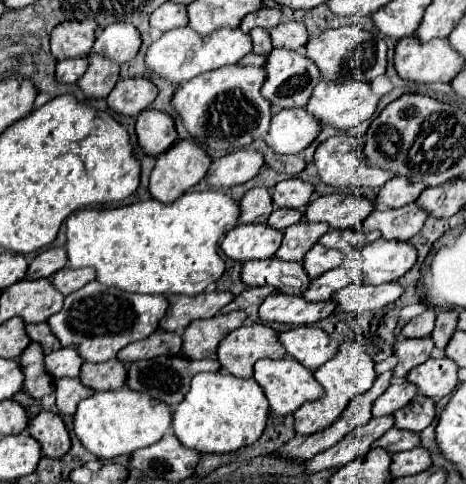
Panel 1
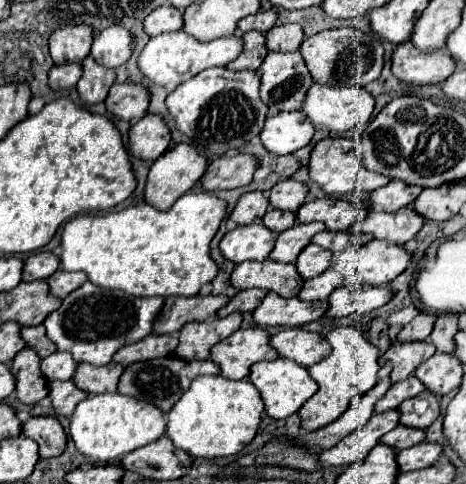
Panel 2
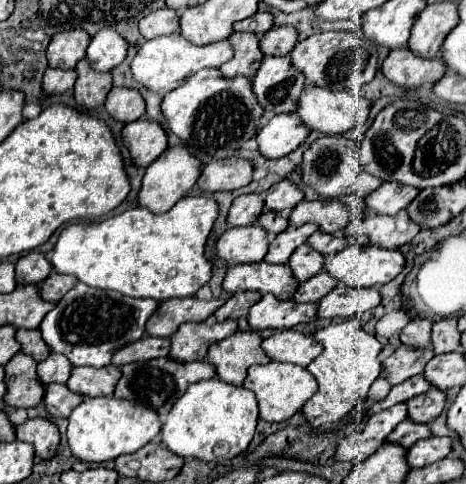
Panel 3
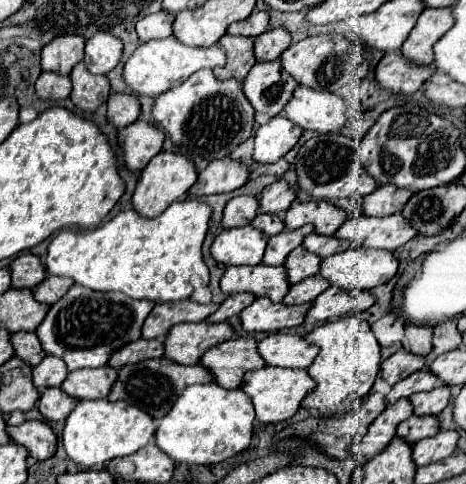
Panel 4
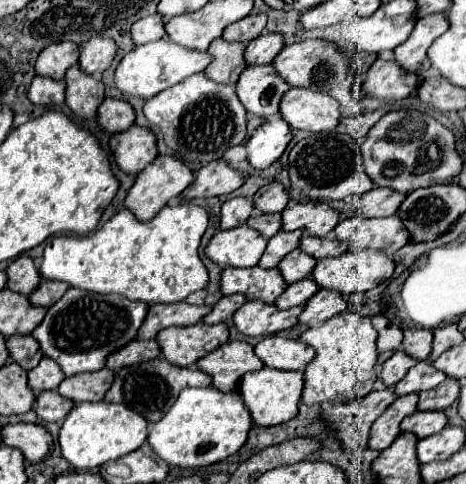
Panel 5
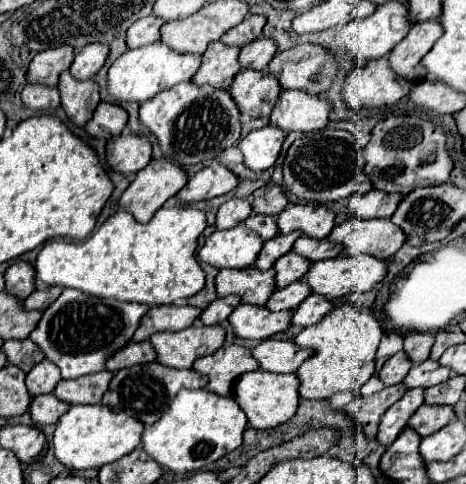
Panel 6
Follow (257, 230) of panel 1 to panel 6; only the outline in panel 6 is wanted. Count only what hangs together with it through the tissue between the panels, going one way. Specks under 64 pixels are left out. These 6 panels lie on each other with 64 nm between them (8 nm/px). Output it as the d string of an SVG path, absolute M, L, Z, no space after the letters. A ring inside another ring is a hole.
M244 224L236 228L214 232L202 250L198 252L200 260L216 268L248 268L254 264L256 256L262 250L262 240L256 232L248 230Z

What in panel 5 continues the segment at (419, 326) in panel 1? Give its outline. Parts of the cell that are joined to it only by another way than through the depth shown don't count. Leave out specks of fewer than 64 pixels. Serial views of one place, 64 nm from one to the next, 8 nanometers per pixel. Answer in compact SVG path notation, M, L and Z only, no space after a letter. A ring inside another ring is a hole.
M406 330L402 348L414 360L426 360L432 350L432 332L430 330Z

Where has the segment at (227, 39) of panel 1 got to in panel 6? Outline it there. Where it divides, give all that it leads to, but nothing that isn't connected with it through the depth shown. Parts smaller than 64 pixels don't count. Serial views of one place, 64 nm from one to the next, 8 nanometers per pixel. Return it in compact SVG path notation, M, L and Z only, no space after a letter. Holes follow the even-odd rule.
M156 42L144 48L126 50L108 70L108 92L118 102L146 102L152 100L158 92L172 88L180 82L190 80L200 68L200 56L188 56L172 52L166 44Z

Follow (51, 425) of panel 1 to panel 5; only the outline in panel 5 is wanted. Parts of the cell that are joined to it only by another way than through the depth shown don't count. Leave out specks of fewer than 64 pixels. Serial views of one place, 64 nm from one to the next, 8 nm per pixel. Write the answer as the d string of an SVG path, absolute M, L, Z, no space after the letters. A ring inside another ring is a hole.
M8 424L2 428L2 444L18 448L28 462L40 462L52 444L52 436L40 424Z

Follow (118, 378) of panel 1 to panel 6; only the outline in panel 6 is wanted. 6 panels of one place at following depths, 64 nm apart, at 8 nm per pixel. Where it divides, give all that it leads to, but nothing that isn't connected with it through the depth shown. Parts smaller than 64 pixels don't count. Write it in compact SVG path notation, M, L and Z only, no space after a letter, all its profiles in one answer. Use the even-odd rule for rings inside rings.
M102 370L76 380L60 380L54 388L54 396L66 404L98 404L108 390L112 376L112 372Z

